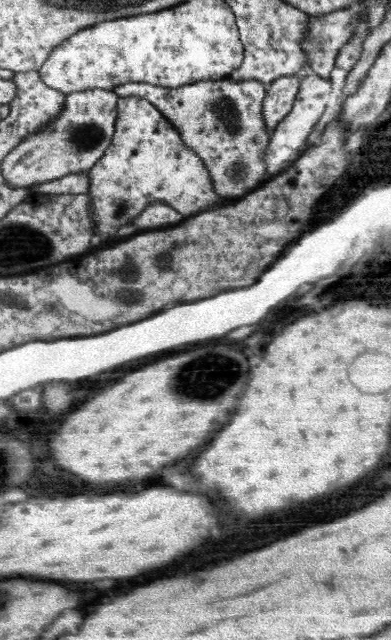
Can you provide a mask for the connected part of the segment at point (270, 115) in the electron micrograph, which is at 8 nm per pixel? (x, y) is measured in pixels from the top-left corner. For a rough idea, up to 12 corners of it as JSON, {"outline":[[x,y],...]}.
{"outline":[[280,76],[268,84],[263,117],[268,133],[291,111],[300,83]]}

